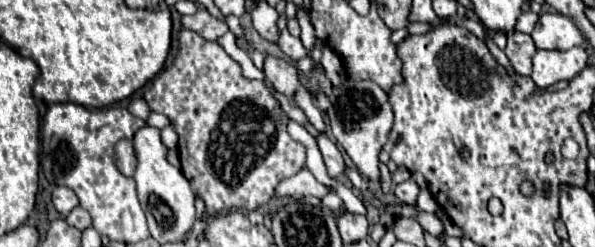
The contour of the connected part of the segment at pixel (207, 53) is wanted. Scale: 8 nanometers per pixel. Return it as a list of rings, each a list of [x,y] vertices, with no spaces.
[[[182,30],[178,44],[178,56],[150,82],[150,88],[144,88],[144,100],[152,112],[166,114],[170,126],[176,130],[182,174],[194,194],[206,204],[206,216],[218,216],[230,210],[258,210],[270,202],[274,188],[284,178],[304,168],[306,150],[286,132],[288,118],[264,82],[244,78],[240,64],[234,62],[218,42],[208,42],[196,32]]]

